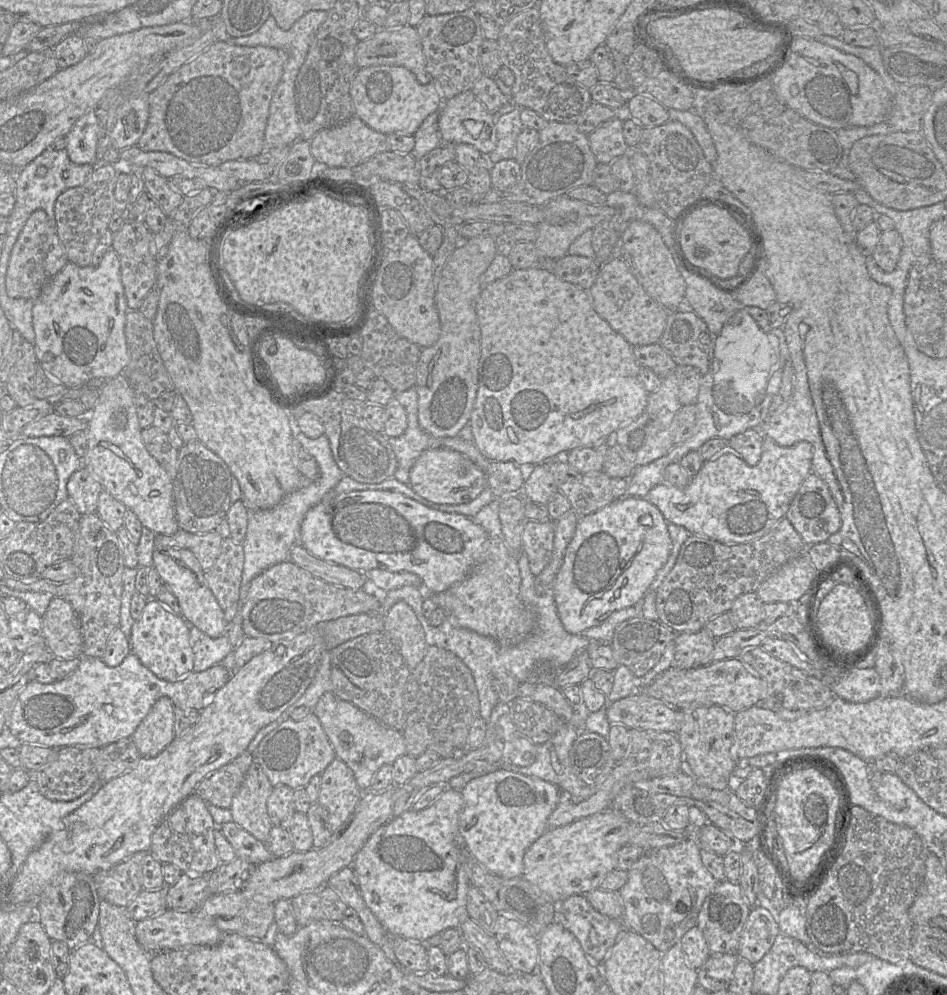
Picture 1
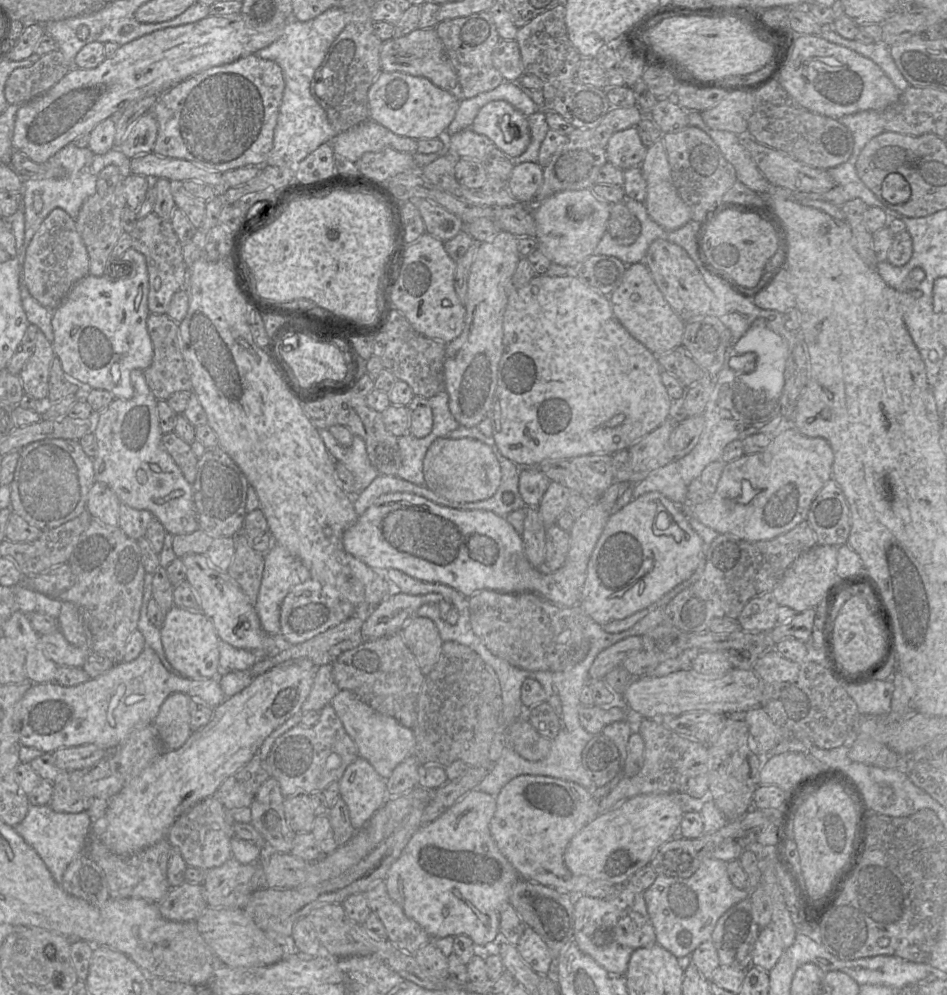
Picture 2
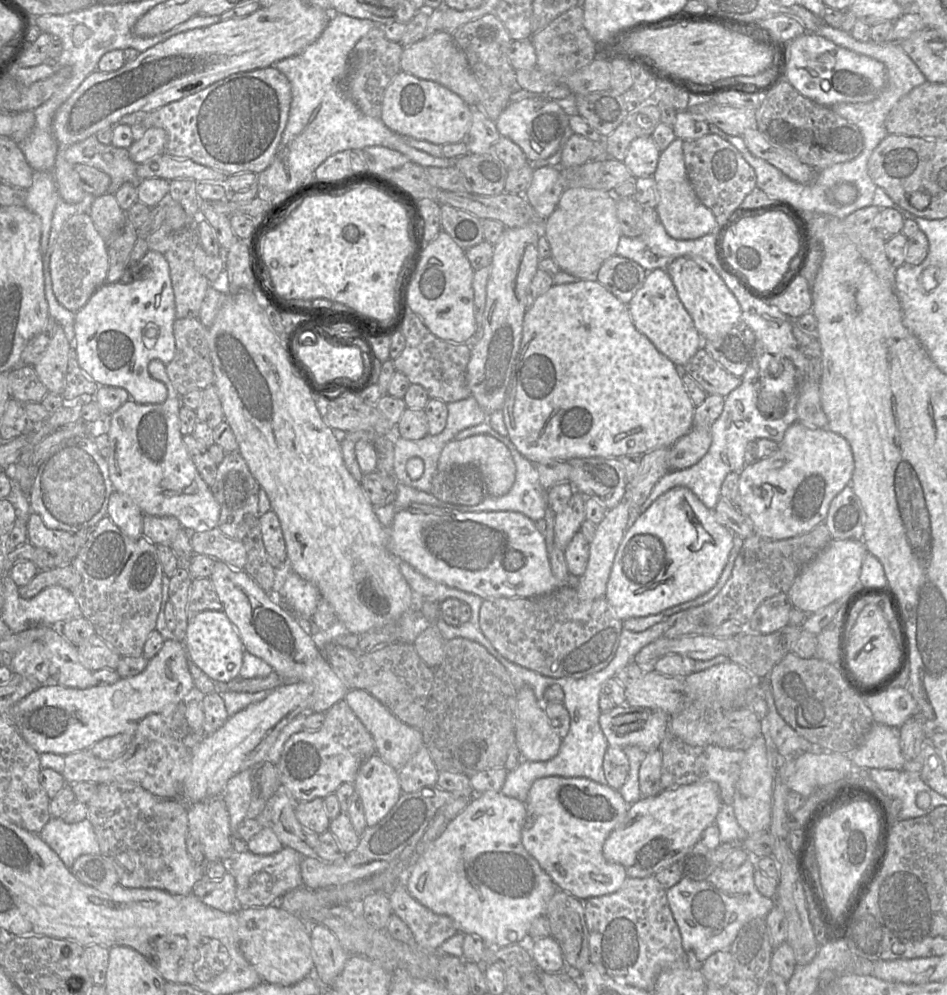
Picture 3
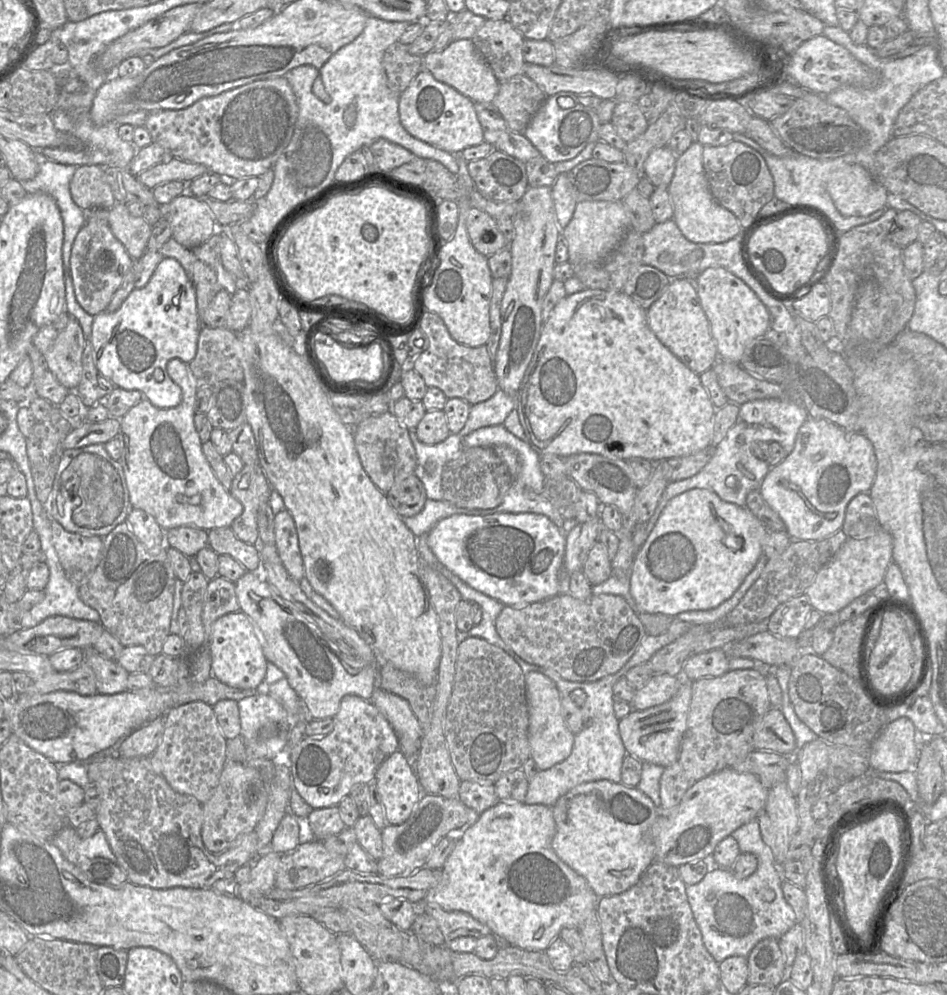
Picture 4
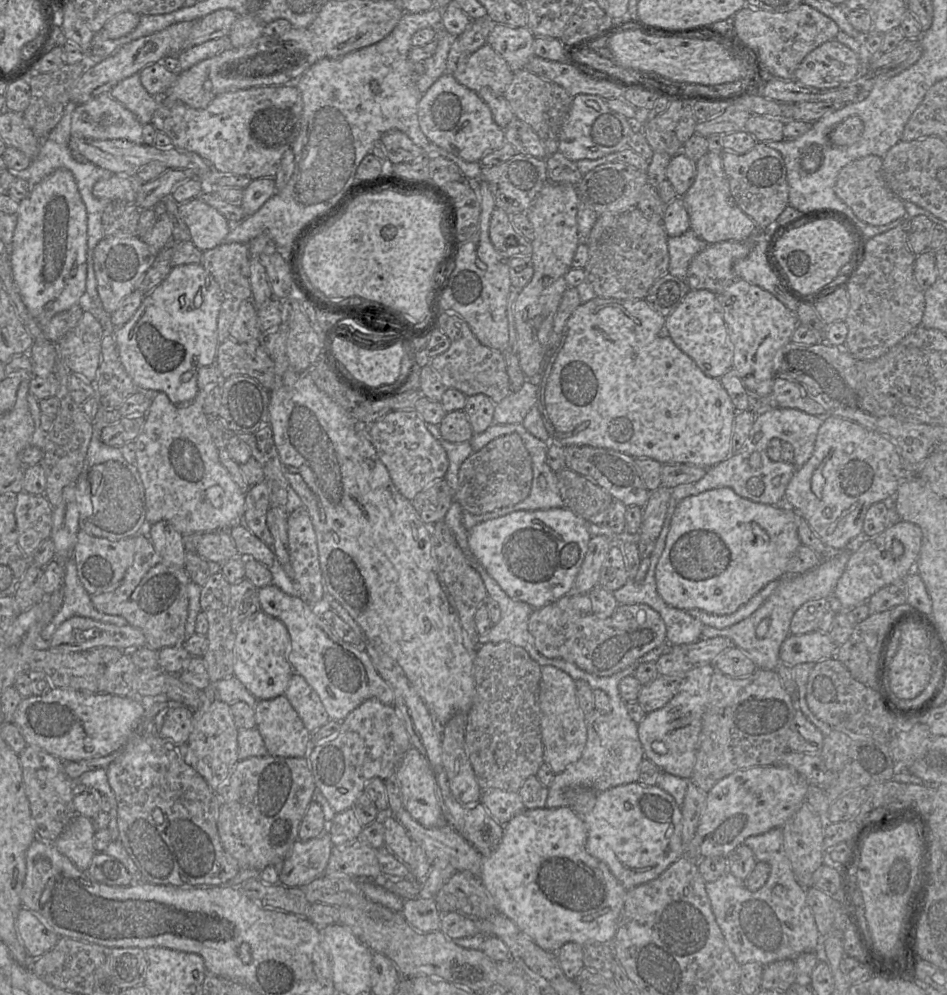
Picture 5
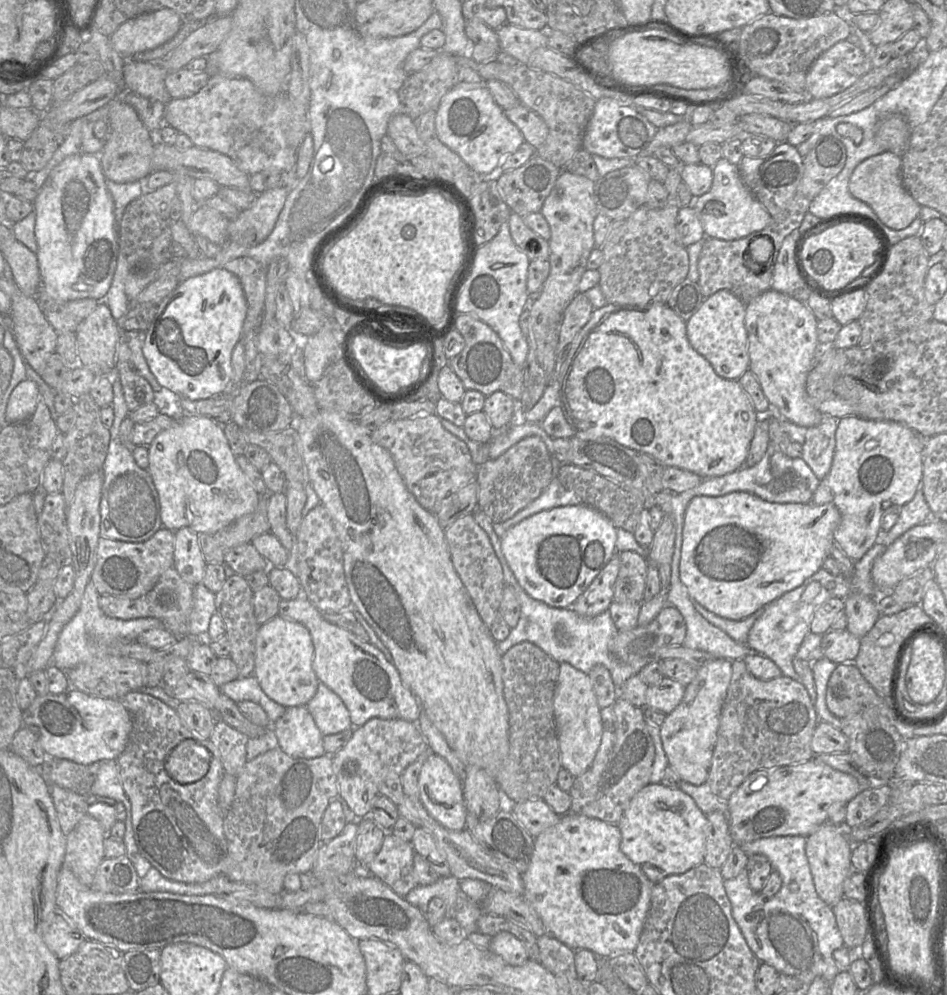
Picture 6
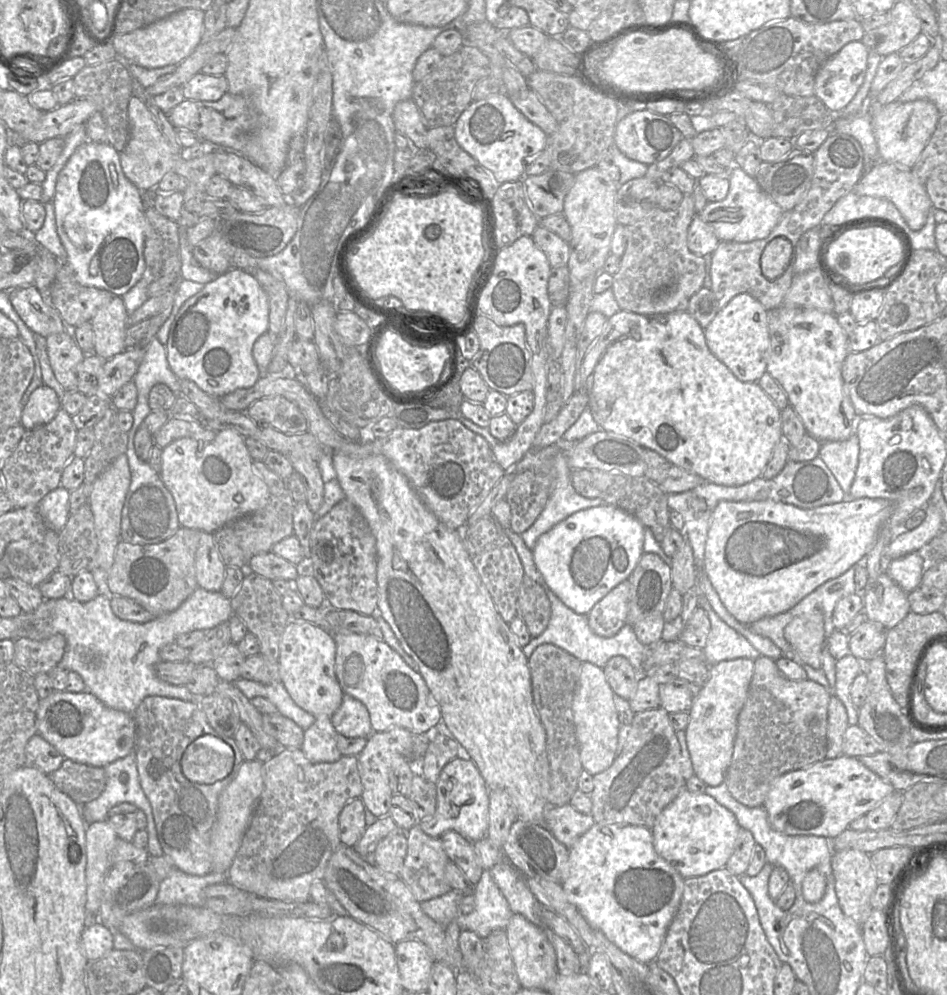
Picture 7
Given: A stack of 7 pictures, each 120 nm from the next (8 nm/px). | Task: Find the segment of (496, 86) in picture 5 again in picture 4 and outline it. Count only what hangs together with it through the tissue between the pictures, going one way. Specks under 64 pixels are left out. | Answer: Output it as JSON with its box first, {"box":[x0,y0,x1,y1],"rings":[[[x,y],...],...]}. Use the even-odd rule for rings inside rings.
{"box":[423,39,500,102],"rings":[[[470,39],[454,40],[442,51],[432,51],[423,57],[423,69],[473,102],[492,102],[500,81]]]}

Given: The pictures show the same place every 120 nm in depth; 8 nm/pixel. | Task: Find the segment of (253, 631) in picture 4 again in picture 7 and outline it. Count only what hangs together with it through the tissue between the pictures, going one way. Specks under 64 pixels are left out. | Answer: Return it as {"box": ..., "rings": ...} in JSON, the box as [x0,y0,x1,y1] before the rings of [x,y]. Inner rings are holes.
{"box":[279,620,342,717],"rings":[[[290,620],[279,643],[280,682],[297,706],[313,716],[331,717],[342,703],[342,691],[335,675],[336,644],[332,633],[323,627]]]}

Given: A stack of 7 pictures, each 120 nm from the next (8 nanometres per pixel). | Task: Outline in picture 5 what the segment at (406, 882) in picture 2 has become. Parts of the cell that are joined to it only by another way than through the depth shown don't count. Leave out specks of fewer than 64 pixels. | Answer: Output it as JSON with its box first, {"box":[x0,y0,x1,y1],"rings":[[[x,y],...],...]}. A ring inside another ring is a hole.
{"box":[478,807,625,952],"rings":[[[569,807],[534,808],[524,809],[504,825],[504,834],[499,845],[488,855],[483,855],[478,877],[493,897],[498,913],[513,921],[526,935],[537,945],[547,951],[556,952],[567,942],[576,942],[581,945],[601,943],[611,945],[621,916],[625,895],[625,889],[611,873],[605,863],[598,860],[586,850],[587,827],[583,817]]]}

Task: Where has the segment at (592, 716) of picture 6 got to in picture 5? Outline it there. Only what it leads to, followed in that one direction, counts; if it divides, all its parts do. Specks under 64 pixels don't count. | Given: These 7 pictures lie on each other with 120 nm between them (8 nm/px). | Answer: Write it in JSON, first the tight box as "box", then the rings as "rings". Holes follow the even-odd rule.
{"box":[538,666,586,774],"rings":[[[553,666],[541,668],[538,705],[543,759],[555,774],[578,761],[586,745],[586,713],[578,704],[576,691],[576,681],[566,672]]]}

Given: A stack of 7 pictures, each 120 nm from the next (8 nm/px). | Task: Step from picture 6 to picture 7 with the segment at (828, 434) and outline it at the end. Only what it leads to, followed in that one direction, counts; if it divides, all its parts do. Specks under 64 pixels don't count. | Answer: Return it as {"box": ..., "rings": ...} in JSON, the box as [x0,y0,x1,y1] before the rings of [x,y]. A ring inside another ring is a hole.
{"box":[819,435,859,494],"rings":[[[852,435],[843,441],[821,442],[819,455],[846,494],[853,483],[858,460],[859,441]]]}

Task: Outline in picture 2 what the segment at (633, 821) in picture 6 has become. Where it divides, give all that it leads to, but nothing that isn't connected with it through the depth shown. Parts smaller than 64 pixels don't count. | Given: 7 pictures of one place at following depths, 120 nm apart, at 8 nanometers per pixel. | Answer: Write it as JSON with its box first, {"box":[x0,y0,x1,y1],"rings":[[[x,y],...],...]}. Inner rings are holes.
{"box":[490,775,621,899],"rings":[[[520,775],[509,781],[495,797],[496,810],[490,822],[491,835],[501,853],[513,865],[522,880],[555,888],[573,898],[586,895],[604,899],[614,897],[618,893],[621,886],[587,876],[574,875],[564,862],[564,853],[571,839],[601,814],[598,812],[597,799],[592,792],[571,781],[547,776]]]}

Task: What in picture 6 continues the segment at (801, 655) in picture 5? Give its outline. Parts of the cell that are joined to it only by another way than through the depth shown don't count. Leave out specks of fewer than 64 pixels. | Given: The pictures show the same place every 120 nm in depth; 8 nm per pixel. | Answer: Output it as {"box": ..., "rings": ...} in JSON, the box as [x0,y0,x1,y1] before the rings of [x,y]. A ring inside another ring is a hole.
{"box":[822,630,861,664],"rings":[[[848,630],[828,631],[822,639],[824,658],[836,664],[853,663],[860,650],[861,638]]]}

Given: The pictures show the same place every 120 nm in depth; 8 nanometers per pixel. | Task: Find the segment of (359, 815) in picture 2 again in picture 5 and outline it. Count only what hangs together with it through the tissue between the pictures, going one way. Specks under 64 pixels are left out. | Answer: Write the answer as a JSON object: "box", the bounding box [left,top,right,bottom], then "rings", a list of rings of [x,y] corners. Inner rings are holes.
{"box":[394,749,449,828],"rings":[[[409,749],[394,774],[400,783],[403,806],[416,821],[427,828],[449,825],[438,802],[435,773],[424,755]]]}

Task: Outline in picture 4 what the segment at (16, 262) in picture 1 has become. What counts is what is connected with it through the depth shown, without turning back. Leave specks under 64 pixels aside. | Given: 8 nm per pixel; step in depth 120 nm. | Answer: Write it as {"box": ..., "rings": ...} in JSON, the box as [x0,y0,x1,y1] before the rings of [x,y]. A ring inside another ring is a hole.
{"box":[69,220,134,316],"rings":[[[87,220],[74,239],[69,262],[69,275],[78,304],[92,316],[106,311],[134,261],[107,223]]]}

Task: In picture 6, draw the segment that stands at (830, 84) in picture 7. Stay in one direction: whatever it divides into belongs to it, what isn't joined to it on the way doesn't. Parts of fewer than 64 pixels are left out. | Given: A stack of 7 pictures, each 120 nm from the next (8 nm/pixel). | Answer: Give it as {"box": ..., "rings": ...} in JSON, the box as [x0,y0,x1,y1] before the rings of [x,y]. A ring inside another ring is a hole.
{"box":[805,41,868,98],"rings":[[[839,41],[813,62],[805,90],[809,98],[827,98],[853,85],[867,71],[868,62],[860,47]]]}

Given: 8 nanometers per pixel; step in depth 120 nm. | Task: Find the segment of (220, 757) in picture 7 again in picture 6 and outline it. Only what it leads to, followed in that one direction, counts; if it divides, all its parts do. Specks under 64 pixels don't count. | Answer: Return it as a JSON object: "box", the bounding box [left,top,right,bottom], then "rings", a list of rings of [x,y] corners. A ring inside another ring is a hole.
{"box":[165,738,212,784],"rings":[[[193,738],[179,743],[166,757],[165,769],[181,784],[201,780],[210,769],[212,754],[206,746]]]}

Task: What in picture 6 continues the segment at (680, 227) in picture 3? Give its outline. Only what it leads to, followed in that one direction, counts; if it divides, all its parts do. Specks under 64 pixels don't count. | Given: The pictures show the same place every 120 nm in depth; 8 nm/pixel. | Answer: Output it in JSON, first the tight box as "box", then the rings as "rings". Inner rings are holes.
{"box":[692,158,773,240],"rings":[[[721,158],[712,167],[713,182],[710,190],[695,197],[692,208],[695,209],[703,226],[706,238],[720,240],[738,240],[767,227],[773,218],[744,184],[737,165]]]}

